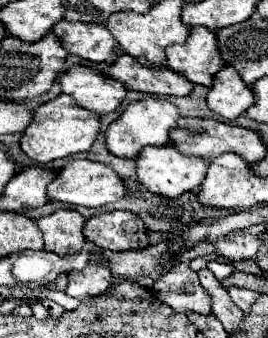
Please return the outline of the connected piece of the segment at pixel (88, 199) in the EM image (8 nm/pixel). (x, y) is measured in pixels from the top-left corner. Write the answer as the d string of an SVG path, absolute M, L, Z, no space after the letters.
M84 158L70 160L64 168L60 168L56 172L56 178L46 188L50 202L66 202L66 204L86 206L86 208L98 208L98 206L104 206L104 204L110 204L110 202L118 202L124 196L124 192L126 192L124 184L114 174L112 168L108 168L100 162L84 160Z

